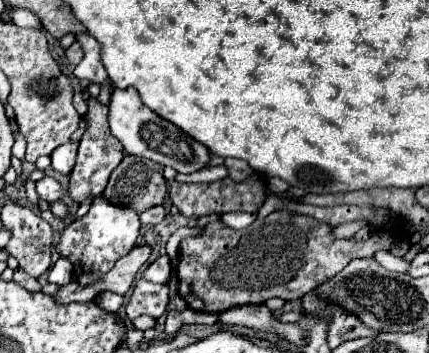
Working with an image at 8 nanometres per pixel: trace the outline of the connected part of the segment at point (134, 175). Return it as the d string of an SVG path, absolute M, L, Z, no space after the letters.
M126 154L118 168L112 172L104 196L112 204L130 206L138 214L162 204L166 198L166 180L162 176L162 164L142 156Z

